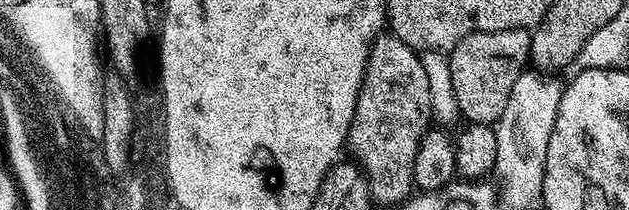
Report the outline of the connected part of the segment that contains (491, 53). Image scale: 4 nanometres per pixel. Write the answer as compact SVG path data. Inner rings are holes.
M526 28L475 32L462 38L447 53L450 62L450 79L454 82L454 98L458 98L458 110L465 121L474 124L495 125L510 102L510 90L525 71L530 57L532 34Z

